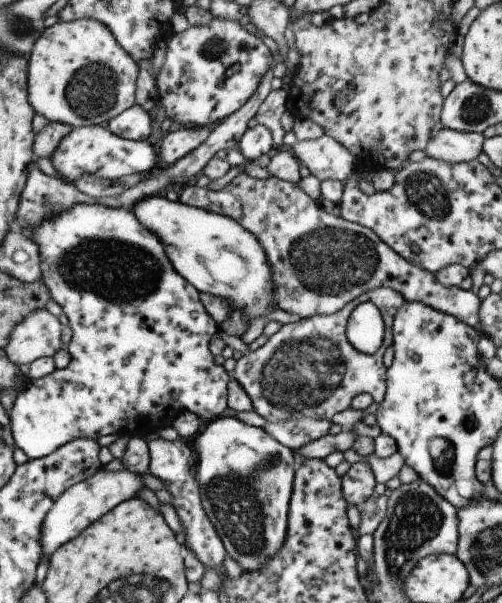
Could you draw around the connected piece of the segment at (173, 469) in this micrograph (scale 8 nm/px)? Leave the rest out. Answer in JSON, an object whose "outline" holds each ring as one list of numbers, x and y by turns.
{"outline":[[154,438,147,441,149,451,149,466,147,473,165,483,165,489,172,496,172,507,185,527,184,547,192,550,204,567,215,569,222,565,226,552,219,535,212,527,201,506,199,485,195,480,195,455,188,440,175,439,166,441]]}

